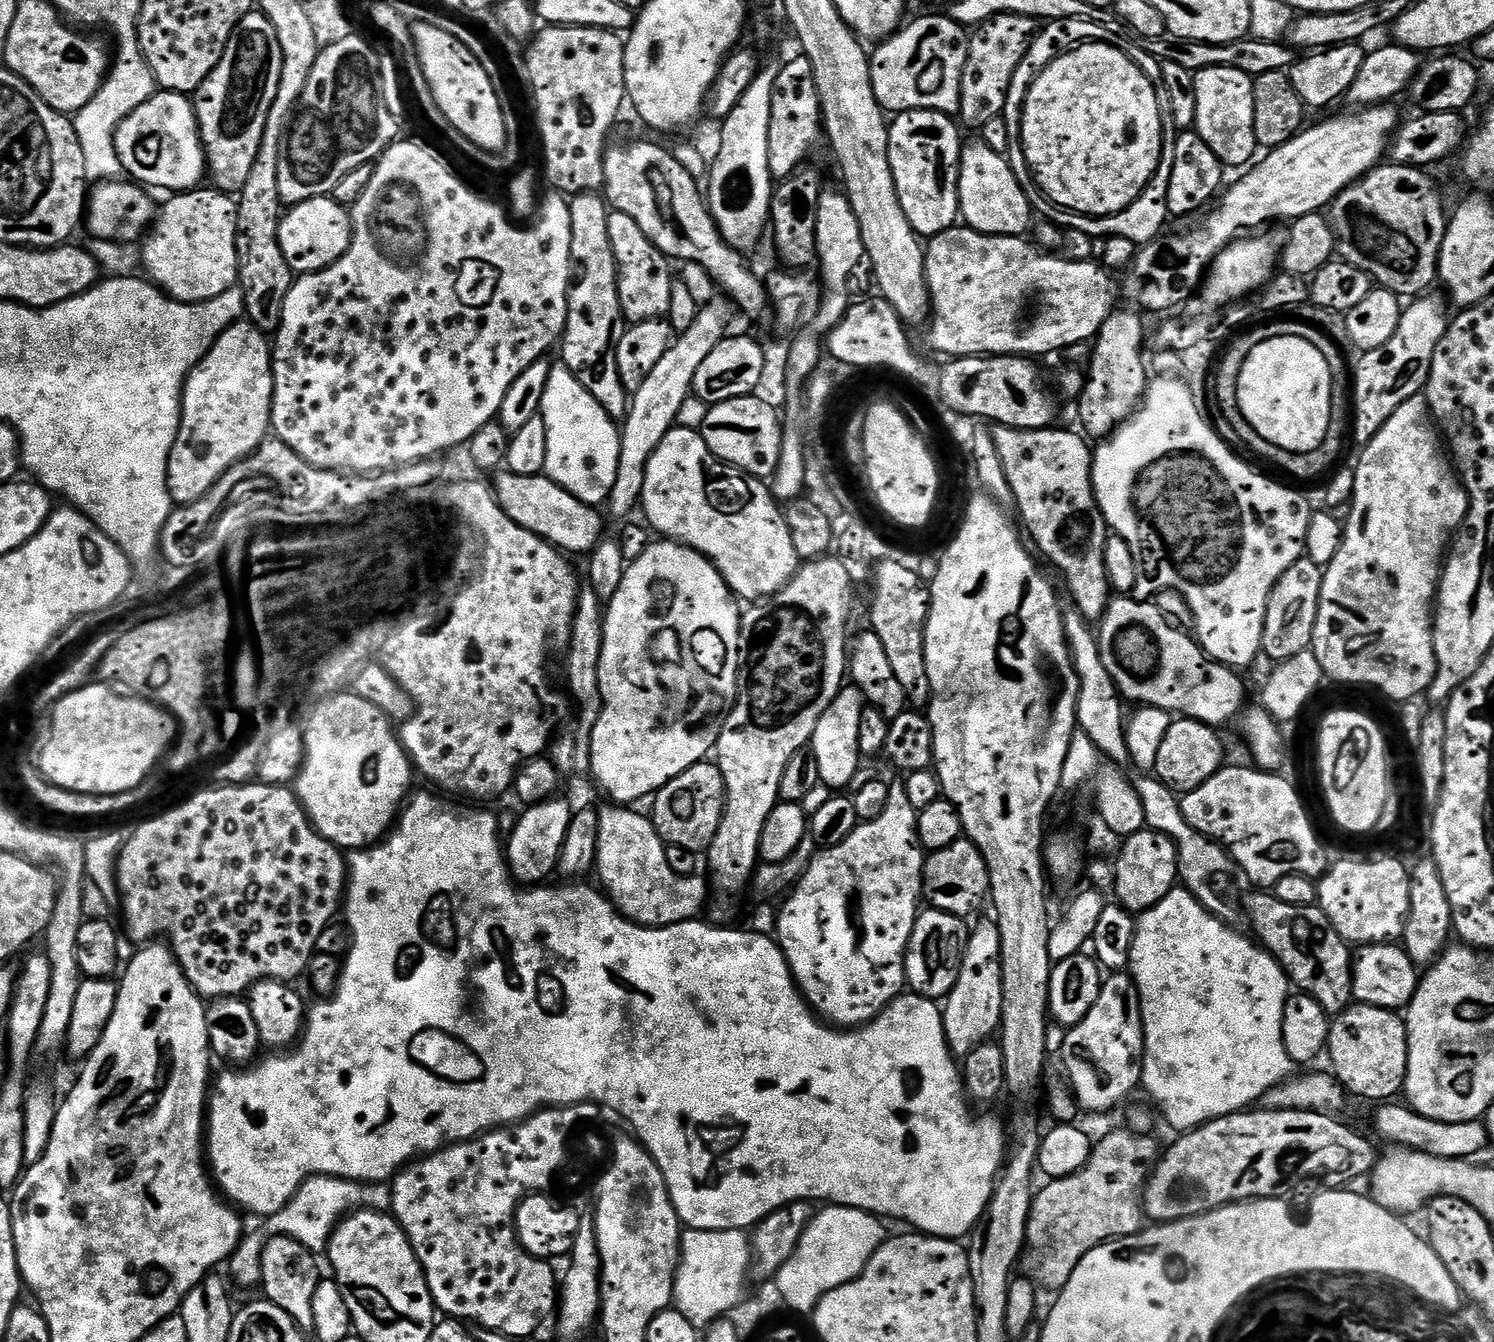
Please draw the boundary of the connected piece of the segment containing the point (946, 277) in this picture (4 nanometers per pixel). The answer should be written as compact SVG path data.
M967 226L948 228L942 234L931 237L927 241L924 250L924 269L926 270L926 282L928 293L932 299L930 313L930 325L932 324L932 344L940 352L945 352L945 357L959 358L962 356L1027 356L1029 358L1041 358L1047 352L1060 352L1063 348L1072 348L1075 344L1084 344L1095 338L1100 327L1110 318L1110 314L1117 311L1116 304L1116 280L1109 269L1099 263L1091 264L1088 260L1063 260L1060 256L1047 256L1039 252L1032 244L1027 244L1027 239L1019 236L991 236L986 233L978 233Z

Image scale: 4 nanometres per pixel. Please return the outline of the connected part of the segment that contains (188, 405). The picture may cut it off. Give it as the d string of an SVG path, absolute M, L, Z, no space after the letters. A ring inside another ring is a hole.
M250 322L231 324L231 326L216 339L214 346L201 358L198 366L194 366L194 370L188 375L187 380L184 381L184 395L180 402L180 429L176 435L174 446L170 450L170 458L168 459L168 493L172 495L173 505L179 506L181 504L189 504L190 502L198 502L198 498L206 495L214 486L214 482L218 482L218 478L222 478L222 474L226 474L226 470L230 470L230 466L234 466L240 460L244 460L247 456L253 455L253 453L257 451L256 447L263 442L264 435L269 435L272 422L272 395L274 394L272 350L273 345L270 343L269 337Z

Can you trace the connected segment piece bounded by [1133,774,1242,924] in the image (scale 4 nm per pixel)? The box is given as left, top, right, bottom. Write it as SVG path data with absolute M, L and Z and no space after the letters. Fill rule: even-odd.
M1140 774L1135 777L1133 784L1139 797L1142 798L1144 823L1155 832L1166 834L1176 844L1176 853L1179 856L1179 881L1193 897L1208 912L1219 917L1227 924L1236 924L1242 918L1241 907L1236 905L1222 892L1225 880L1218 876L1226 876L1233 871L1234 862L1228 855L1227 849L1219 841L1212 840L1206 835L1195 831L1181 812L1180 800L1177 793L1168 788L1152 774Z

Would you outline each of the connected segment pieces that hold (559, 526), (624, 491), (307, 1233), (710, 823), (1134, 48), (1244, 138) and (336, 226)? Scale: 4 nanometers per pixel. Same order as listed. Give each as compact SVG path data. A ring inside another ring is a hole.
M504 470L496 477L498 478L496 484L494 483L494 495L505 514L518 527L530 530L535 536L540 536L561 552L588 554L601 540L605 539L605 517L602 515L601 509L574 498L574 494L570 494L570 490L558 486L558 482L554 482L549 476L514 474ZM600 512L602 517L600 517Z
M717 298L701 307L698 318L689 328L683 329L673 339L672 344L662 354L658 366L646 374L646 382L638 386L631 393L628 406L628 416L620 428L620 453L618 454L618 478L614 478L614 490L610 490L606 501L607 515L624 522L629 519L632 511L637 511L640 504L640 495L646 482L646 466L658 450L662 438L671 428L677 427L678 410L682 410L682 402L686 402L693 395L692 383L694 374L698 374L698 366L706 362L710 350L718 346L725 336L729 335L732 324L734 305L728 298Z
M312 1176L294 1194L294 1198L282 1210L263 1221L265 1237L293 1236L302 1246L317 1254L327 1253L332 1231L349 1214L368 1209L388 1212L392 1207L392 1190L384 1182L344 1180L341 1176Z
M712 762L690 766L690 770L678 774L678 778L655 793L652 802L650 819L665 845L673 844L697 854L703 853L714 842L724 813L724 779L719 767Z
M1054 20L1045 23L1039 29L1036 39L1032 41L1028 53L1022 58L1022 62L1010 82L1010 90L1006 98L1003 115L1010 134L1006 157L1008 164L1017 176L1018 183L1028 196L1033 209L1039 215L1041 212L1046 219L1053 220L1054 223L1061 224L1064 228L1073 228L1076 232L1085 232L1088 236L1100 236L1099 238L1121 236L1122 238L1130 238L1130 242L1134 242L1138 246L1143 246L1161 235L1165 231L1164 223L1169 223L1167 175L1157 174L1150 178L1149 184L1145 186L1140 196L1134 199L1134 202L1131 202L1130 206L1126 206L1124 210L1119 210L1118 213L1114 214L1106 214L1104 217L1094 217L1084 216L1082 213L1076 213L1074 210L1064 209L1061 205L1056 205L1036 184L1031 174L1031 168L1027 165L1026 150L1023 149L1023 136L1020 133L1020 121L1023 118L1024 100L1027 98L1028 88L1036 80L1036 76L1047 67L1049 61L1057 59L1064 52L1075 48L1076 45L1085 44L1088 41L1112 44L1118 50L1124 51L1126 57L1130 58L1130 61L1134 62L1134 65L1138 66L1138 69L1142 70L1149 79L1153 82L1159 81L1161 61L1154 59L1150 54L1146 54L1146 50L1139 43L1131 44L1130 41L1123 40L1118 33L1111 32L1108 26L1091 24L1081 20Z
M1207 68L1195 73L1195 78L1194 98L1198 98L1198 110L1194 130L1229 169L1251 165L1252 155L1258 152L1254 134L1253 77L1233 68Z
M331 195L291 205L280 217L278 242L293 273L321 272L323 268L330 267L338 258L342 258L342 254L346 254L351 241L352 217L349 209L333 200Z

